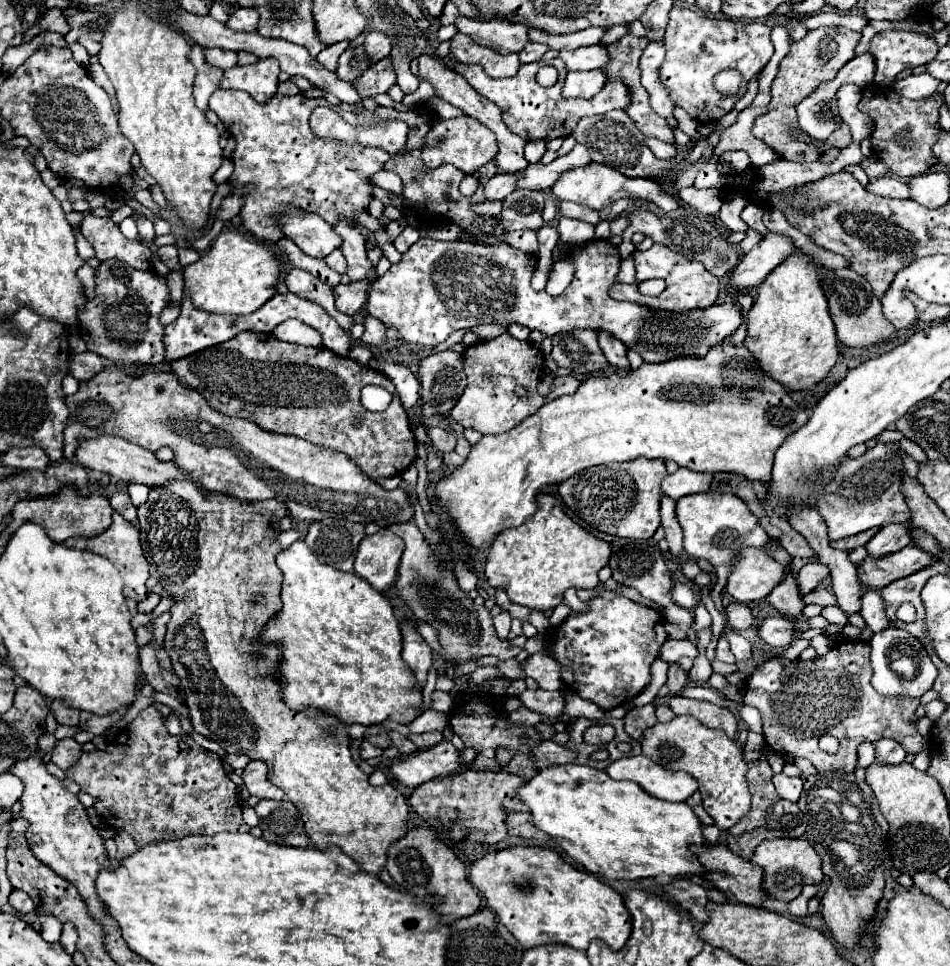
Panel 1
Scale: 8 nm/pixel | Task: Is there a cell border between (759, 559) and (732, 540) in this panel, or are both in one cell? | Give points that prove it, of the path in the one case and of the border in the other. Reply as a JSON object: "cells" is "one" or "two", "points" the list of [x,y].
{"cells":"two","points":[[724,593],[728,575],[730,575],[731,573],[731,562],[740,554],[740,551],[743,551],[746,547],[768,549]]}

